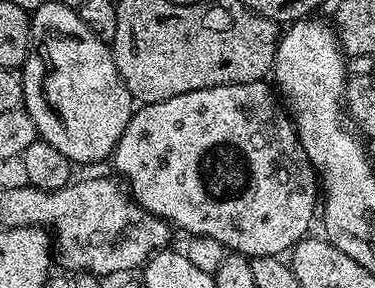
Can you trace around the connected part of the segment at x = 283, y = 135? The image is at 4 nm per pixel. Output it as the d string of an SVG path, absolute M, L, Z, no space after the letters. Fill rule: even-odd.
M256 82L254 84L213 86L205 90L193 90L189 94L177 94L165 102L142 105L125 126L113 153L115 168L124 176L122 179L129 189L131 199L140 204L145 211L152 212L155 216L160 216L162 220L170 222L176 229L184 228L192 237L208 236L213 238L223 244L227 250L234 250L238 255L248 258L282 257L284 254L290 253L295 245L310 233L307 231L310 230L311 223L314 220L316 223L317 197L320 195L321 188L317 183L317 169L311 165L301 146L292 117L285 111L284 105L277 99L276 93L272 89L271 93L265 85L266 83Z

